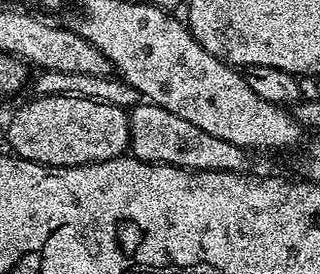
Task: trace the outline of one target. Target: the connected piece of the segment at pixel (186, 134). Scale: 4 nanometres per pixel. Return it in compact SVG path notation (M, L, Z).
M148 100L138 101L129 110L129 150L132 157L151 162L159 166L178 166L184 170L210 170L211 172L242 173L246 169L246 151L231 144L231 140L219 140L219 136L211 136L211 132L203 132L203 128L183 120L183 116L175 116L175 112L167 112L167 108L159 108Z

